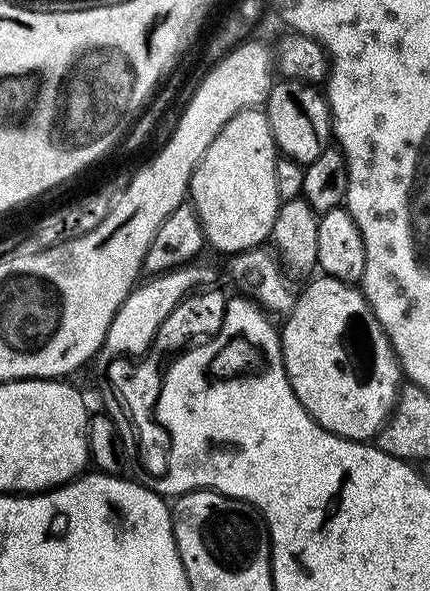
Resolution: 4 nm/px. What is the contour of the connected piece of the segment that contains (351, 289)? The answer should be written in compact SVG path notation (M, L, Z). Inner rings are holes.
M317 275L305 290L296 294L293 310L280 326L281 358L285 374L310 417L314 417L328 433L345 437L349 441L364 441L376 438L403 388L401 365L383 331L379 319L371 311L365 294L357 285L348 285L334 277Z

